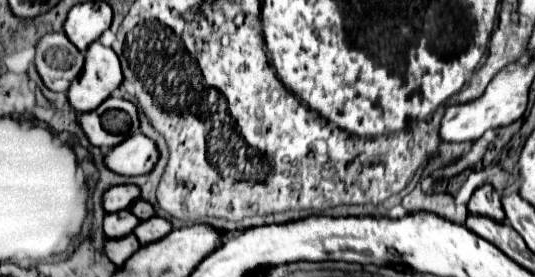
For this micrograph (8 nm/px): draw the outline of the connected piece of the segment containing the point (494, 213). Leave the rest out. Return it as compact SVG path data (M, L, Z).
M483 184L473 192L473 196L467 202L467 210L471 214L483 214L483 216L491 216L495 220L505 220L499 194L495 192L495 188L491 184Z

